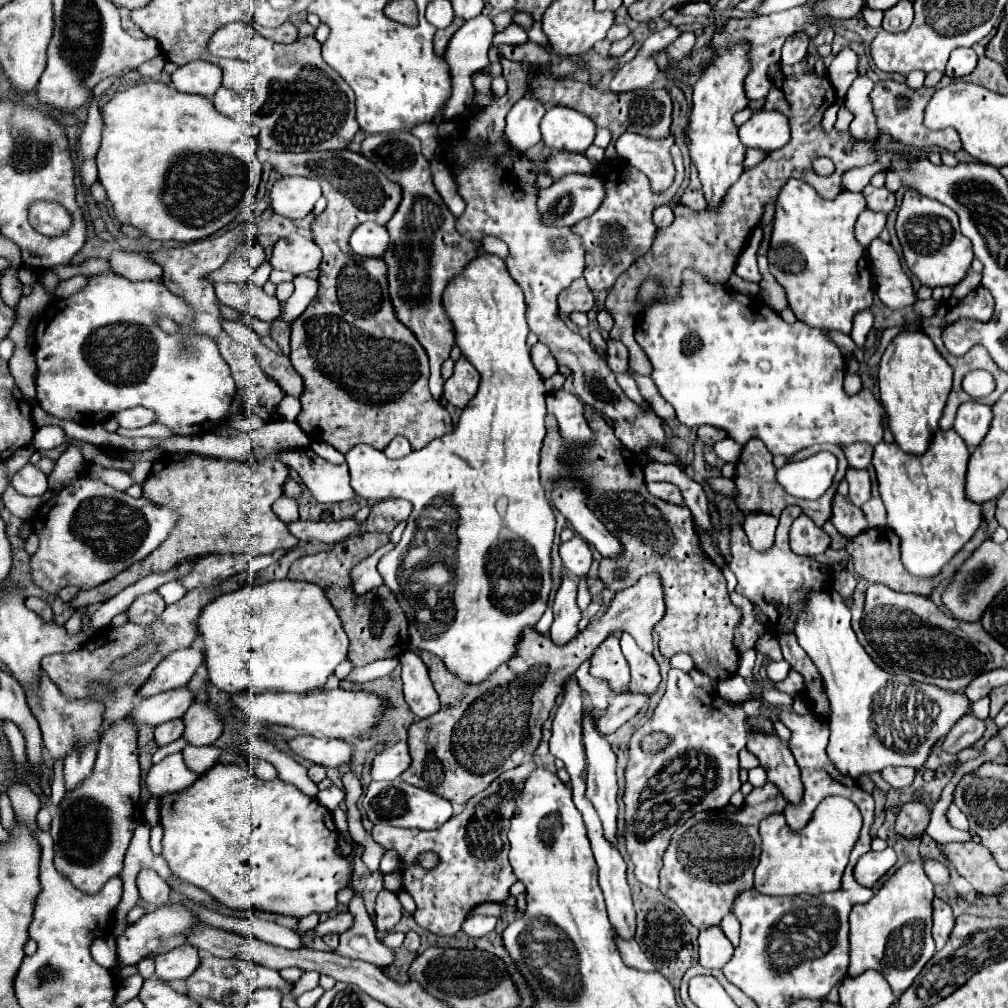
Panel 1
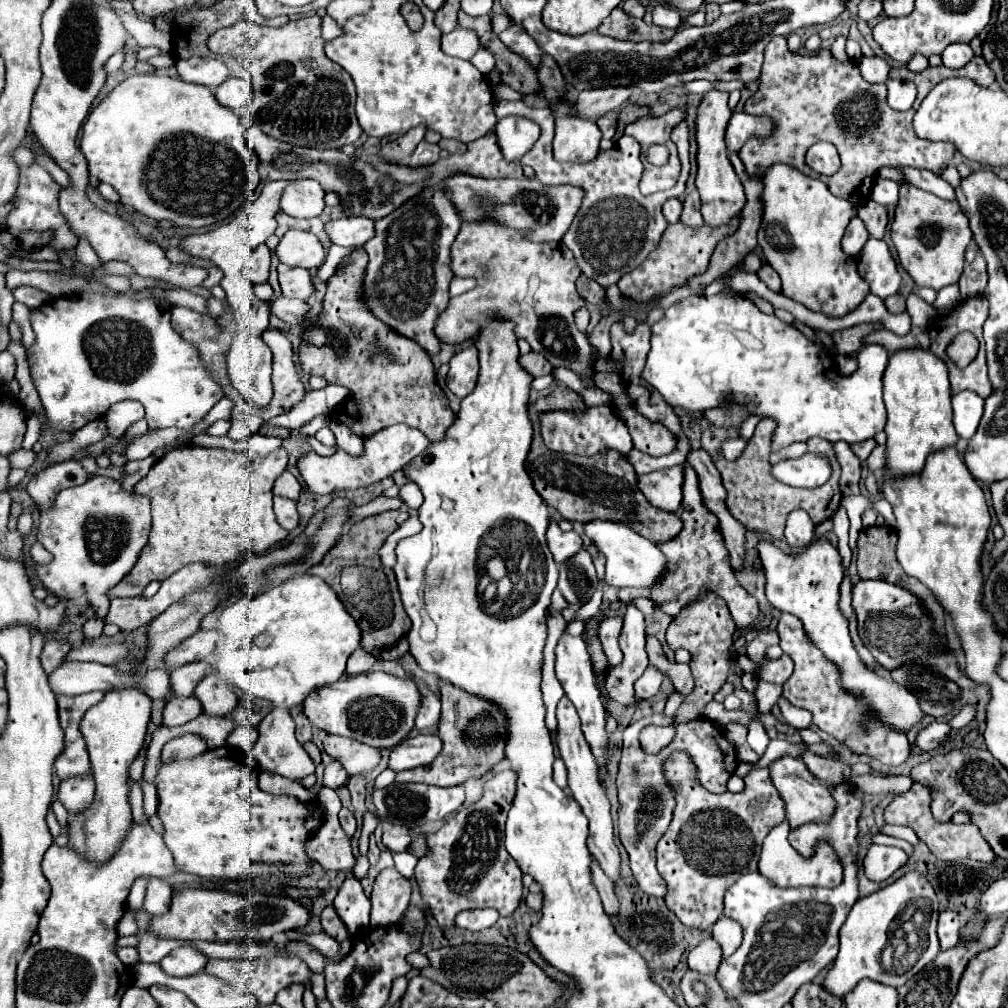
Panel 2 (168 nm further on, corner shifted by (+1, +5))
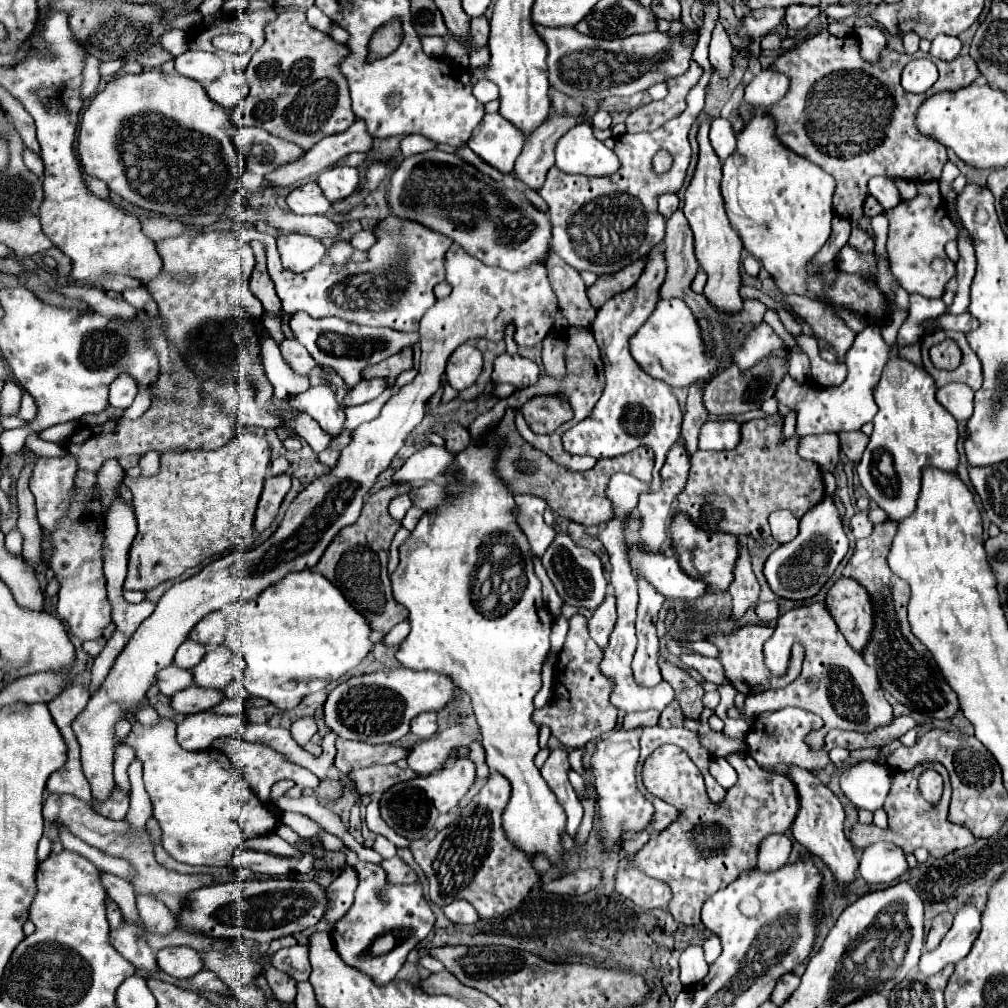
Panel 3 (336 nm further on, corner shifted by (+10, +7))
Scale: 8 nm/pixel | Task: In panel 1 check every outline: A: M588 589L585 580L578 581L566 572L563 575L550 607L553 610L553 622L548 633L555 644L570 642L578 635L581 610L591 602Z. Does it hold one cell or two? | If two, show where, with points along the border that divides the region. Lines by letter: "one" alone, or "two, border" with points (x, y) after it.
A: two, border (579, 581), (576, 589), (575, 603), (581, 609)

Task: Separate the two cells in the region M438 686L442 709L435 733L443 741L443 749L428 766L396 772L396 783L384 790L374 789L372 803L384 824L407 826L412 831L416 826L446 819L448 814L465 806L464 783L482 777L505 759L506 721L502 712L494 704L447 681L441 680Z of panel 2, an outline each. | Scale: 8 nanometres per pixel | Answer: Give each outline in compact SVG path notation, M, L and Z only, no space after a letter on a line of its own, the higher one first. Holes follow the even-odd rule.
M440 681L441 715L435 730L443 741L443 749L428 766L410 768L396 772L396 783L422 783L434 786L456 786L472 778L480 778L498 762L505 759L504 739L506 721L502 712L494 704L488 703L479 696L463 691L447 681Z
M394 783L384 790L374 789L372 803L381 822L394 826L407 826L412 831L416 826L425 826L429 822L446 819L451 812L463 808L466 804L465 792L464 784L442 787L422 783Z

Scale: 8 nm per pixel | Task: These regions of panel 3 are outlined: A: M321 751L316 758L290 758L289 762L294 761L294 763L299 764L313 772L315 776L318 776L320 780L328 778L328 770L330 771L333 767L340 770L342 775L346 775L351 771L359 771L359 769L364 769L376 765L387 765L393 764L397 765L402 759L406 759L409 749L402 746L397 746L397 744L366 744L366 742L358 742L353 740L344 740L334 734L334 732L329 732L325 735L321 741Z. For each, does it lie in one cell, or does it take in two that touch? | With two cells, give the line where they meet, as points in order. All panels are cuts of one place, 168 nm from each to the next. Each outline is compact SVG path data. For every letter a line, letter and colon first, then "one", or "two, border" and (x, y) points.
A: two, border (339, 737), (334, 742), (334, 766)

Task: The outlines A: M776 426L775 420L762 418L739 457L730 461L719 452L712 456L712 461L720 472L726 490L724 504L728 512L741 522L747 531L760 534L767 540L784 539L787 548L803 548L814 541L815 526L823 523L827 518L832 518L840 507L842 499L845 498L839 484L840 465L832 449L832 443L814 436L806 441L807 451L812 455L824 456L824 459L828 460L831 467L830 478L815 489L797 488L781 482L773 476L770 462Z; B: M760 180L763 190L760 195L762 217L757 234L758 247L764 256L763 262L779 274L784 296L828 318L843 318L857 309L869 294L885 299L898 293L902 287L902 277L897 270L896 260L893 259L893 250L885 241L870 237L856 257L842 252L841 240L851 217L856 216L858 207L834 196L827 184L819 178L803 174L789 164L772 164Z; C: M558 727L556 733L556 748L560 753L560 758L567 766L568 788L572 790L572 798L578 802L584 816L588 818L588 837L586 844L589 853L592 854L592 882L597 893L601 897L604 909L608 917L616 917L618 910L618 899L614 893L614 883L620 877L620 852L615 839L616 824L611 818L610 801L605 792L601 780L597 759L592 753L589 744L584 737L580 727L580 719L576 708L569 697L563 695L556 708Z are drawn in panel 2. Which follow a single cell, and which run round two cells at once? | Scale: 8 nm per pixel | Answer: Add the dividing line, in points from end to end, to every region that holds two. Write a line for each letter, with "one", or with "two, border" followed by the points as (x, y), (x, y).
A: two, border (816, 524), (802, 509), (796, 508), (785, 519), (783, 527), (784, 538)
B: two, border (856, 257), (856, 270), (866, 283), (870, 293)
C: two, border (592, 857), (598, 861), (600, 867), (614, 882)

